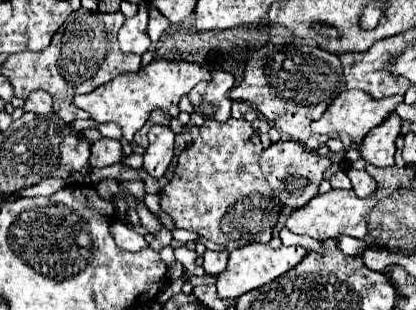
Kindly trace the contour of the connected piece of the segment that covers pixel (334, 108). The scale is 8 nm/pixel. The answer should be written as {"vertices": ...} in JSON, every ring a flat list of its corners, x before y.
{"vertices":[[345,90,341,92,333,102,331,106,325,110,325,114,313,122,311,130,315,134,333,134,333,132,345,132,349,134,349,138,355,142,355,144,361,144,365,134,379,126,393,110,395,106,399,104,399,98,397,96,389,96,389,98,381,98,381,100,375,100,375,98,369,98,363,90]]}

